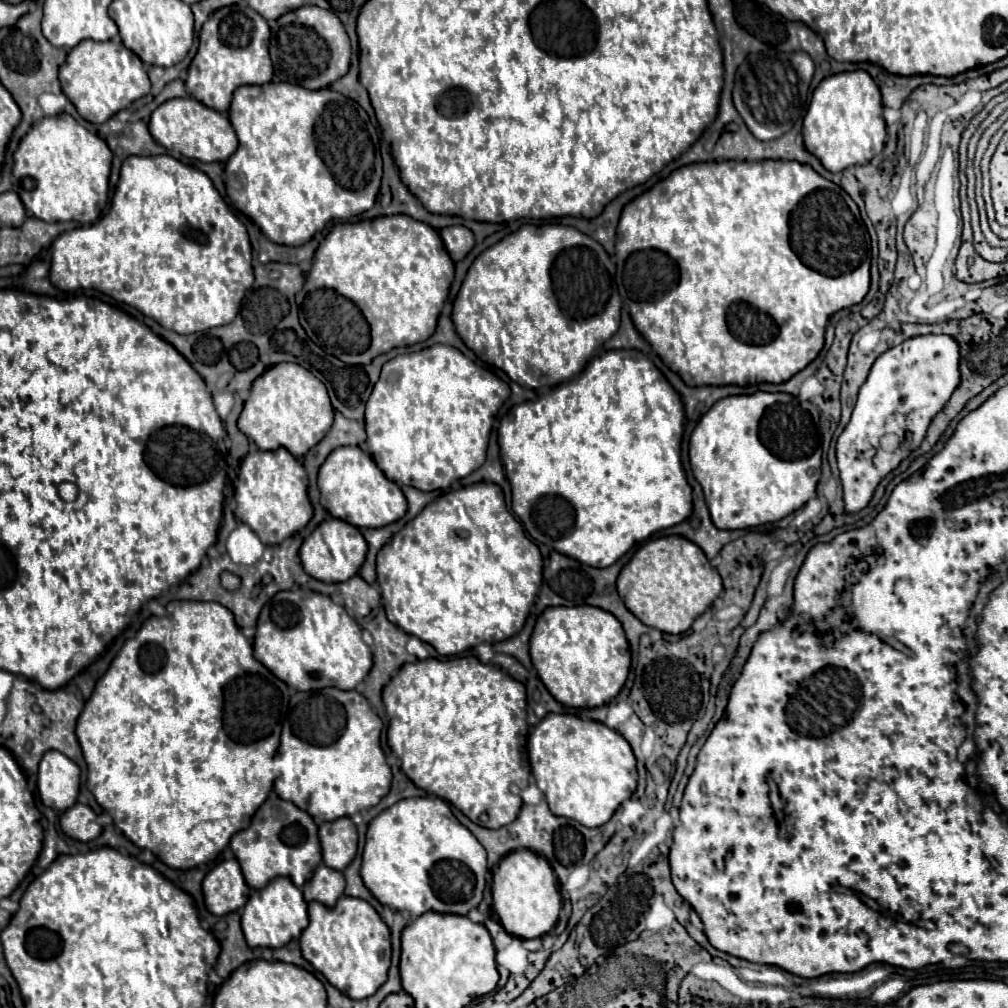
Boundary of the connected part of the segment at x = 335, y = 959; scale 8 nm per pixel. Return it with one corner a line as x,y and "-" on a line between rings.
341,897
331,909
311,901
307,913
309,925
299,939
301,955
345,997
355,1001
371,997
387,979
391,965
389,927
381,921
379,913
357,897

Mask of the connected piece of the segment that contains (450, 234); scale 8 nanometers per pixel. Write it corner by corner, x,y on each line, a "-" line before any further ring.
453,225
453,227
445,227
439,231
449,255
453,257
455,263
459,263
475,245
473,241
473,233
463,227
463,225

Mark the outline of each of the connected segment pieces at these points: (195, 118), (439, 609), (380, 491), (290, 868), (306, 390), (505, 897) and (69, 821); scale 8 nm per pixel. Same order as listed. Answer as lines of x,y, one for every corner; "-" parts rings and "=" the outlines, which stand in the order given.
193,97
169,99
163,105
159,105
151,113
149,131
159,145
177,151
183,157
197,159
203,163
213,163
213,161
223,163
237,149
237,137
235,137
235,131
233,131
229,119
225,115
205,107
203,103
195,101
=
475,483
429,503
377,555
377,583
391,605
393,621
405,633
433,645
439,655
457,655
479,643
517,635
541,587
541,571
539,547
525,537
521,523
507,511
503,491
495,483
=
339,447
319,469
319,491
323,507
337,519
343,519
359,529
385,527
401,519
407,511
403,491
389,481
371,457
359,447
=
271,793
257,809
253,823
231,839
229,847
235,853
235,859
239,861
243,877
247,877
247,885
251,885
251,889
263,889
263,885
275,877
291,877
295,885
303,887
307,877
311,877
321,863
317,823
309,813
289,801
279,799
275,793
=
279,363
267,369
267,373
263,373
261,377
257,377
253,381
251,387
251,395
245,401
245,407
241,411
239,417
239,429
257,443
259,449
263,451
273,451
273,449
287,449
293,457
303,457
311,447
315,447
325,433
331,429
333,425
333,407
329,401
329,393
327,387
307,369
303,369
297,363
=
517,849
501,859
497,869
493,869
491,893
493,911
509,935
521,939
539,939
547,935
559,919
561,895
555,873
541,855
535,855
529,849
=
81,803
67,809
67,813
61,815
59,825
67,837
77,839
77,841
91,841
101,833
97,815
93,813
91,807
81,805

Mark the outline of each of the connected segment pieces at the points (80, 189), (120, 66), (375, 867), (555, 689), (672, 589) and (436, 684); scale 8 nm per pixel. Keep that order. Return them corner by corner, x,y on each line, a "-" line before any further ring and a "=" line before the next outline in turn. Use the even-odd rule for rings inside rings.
61,113
53,117
45,117
39,125
35,125
19,143
15,151
13,165
13,191
19,193
28,217
37,217
46,223
79,221
93,223
107,205
109,178
111,173
111,150
107,143
79,125
71,115
=
81,41
67,53
65,63
59,67
59,81
63,93
75,105
77,113
89,123
105,123
133,101
145,97
151,89
141,59
125,45
113,41
=
429,797
401,799
399,803
385,809
369,823
367,843
363,849
361,877
365,887
373,893
373,897
385,907
391,907
399,913
407,911
411,917
419,917
427,911
467,915
483,899
485,873
487,857
483,845
479,845
473,833
455,819
449,805
441,799
=
591,605
551,607
535,623
531,661
555,701
575,709
593,709
619,695
629,675
631,653
623,627
611,613
=
669,535
649,541
633,555
619,573
617,591
639,621
663,633
679,635
689,631
691,623
713,605
723,591
723,581
695,543
679,535
=
465,655
465,657
455,657
455,659
447,659
447,661
439,661
439,659
423,659
423,661
415,661
415,663
407,663
401,667
401,671
397,673
397,677
393,677
387,687
383,689
383,703
385,703
385,711
389,715
389,729
387,729
387,745
391,747
391,751
401,759
401,769
403,773
421,789
445,799
447,803
453,805
467,815
473,823
487,827
487,829
499,829
503,825
509,825
511,821
515,821
523,801
521,801
521,791
529,785
529,761
525,757
525,743
527,743
527,735
529,735
529,725
527,725
527,703
525,703
525,687
523,683
515,681
513,677
509,677
507,673
503,673
499,667
495,665
485,665
481,663
477,657
473,655

